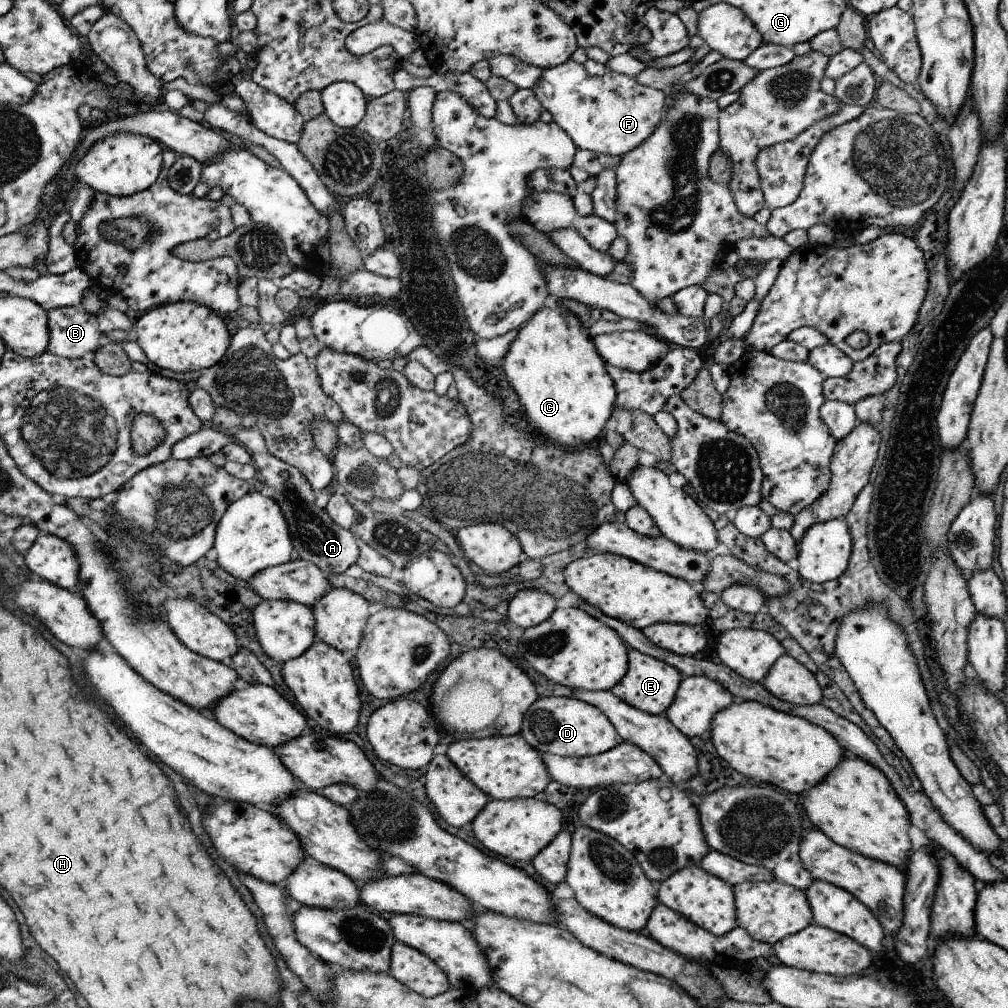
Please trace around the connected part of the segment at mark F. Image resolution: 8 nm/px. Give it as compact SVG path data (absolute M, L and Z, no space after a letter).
M572 59L543 70L533 91L577 149L598 154L622 157L642 144L665 116L667 94L663 90L641 85L636 79L610 70L601 77L590 76L584 65Z

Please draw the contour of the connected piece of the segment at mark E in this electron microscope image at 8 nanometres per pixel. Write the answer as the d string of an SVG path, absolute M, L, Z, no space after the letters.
M630 649L627 655L628 666L626 674L610 691L620 698L620 700L627 702L637 709L643 710L645 713L653 715L662 714L674 700L678 685L684 677L674 666L648 656L639 650Z

